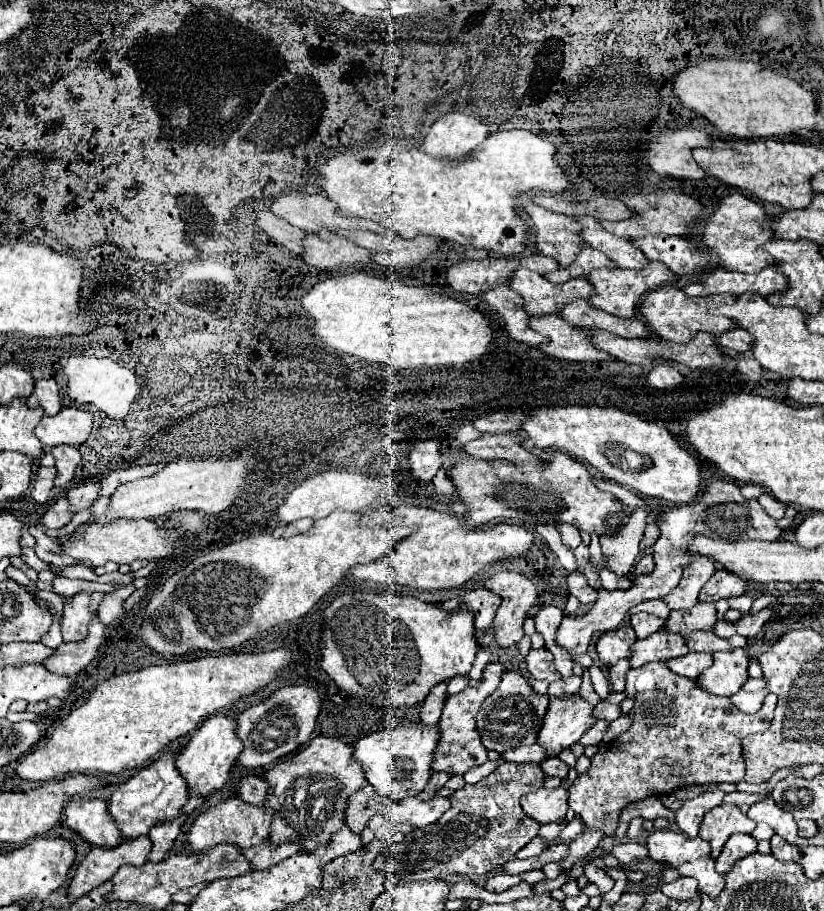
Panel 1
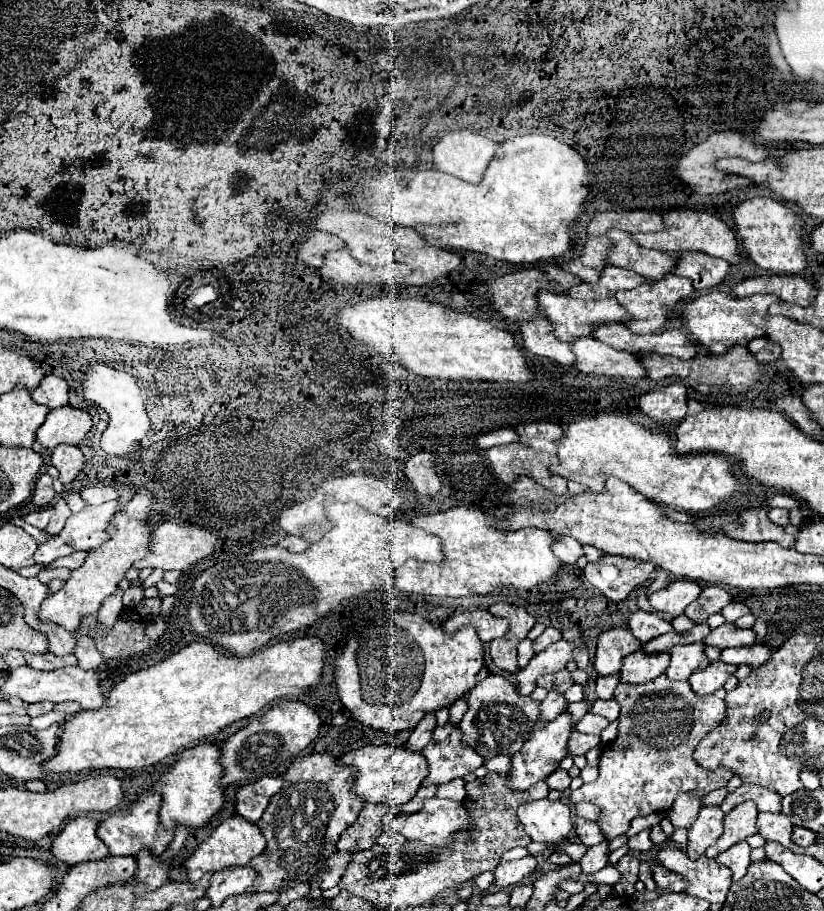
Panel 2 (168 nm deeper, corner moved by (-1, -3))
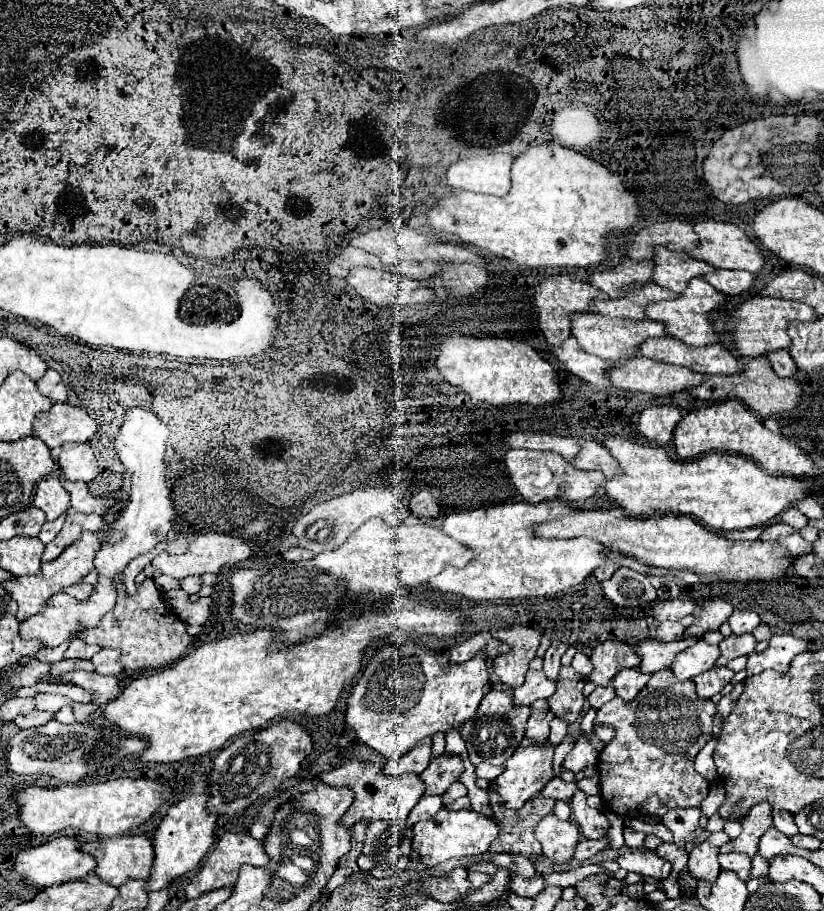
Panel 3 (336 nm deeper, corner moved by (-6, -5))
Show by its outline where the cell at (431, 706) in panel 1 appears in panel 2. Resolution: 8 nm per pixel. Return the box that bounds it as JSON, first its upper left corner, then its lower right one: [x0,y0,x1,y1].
[405,715,435,753]

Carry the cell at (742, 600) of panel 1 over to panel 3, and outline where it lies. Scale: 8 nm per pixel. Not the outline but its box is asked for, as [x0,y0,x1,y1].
[728,611,760,635]

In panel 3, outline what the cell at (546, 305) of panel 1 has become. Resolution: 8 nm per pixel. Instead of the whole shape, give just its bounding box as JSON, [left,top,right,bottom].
[572,313,664,361]

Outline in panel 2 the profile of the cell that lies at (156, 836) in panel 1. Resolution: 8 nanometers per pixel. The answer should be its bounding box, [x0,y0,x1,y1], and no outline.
[133,851,167,895]

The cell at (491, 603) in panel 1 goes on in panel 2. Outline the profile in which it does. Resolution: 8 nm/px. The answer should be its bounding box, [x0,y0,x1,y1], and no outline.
[443,611,509,643]

